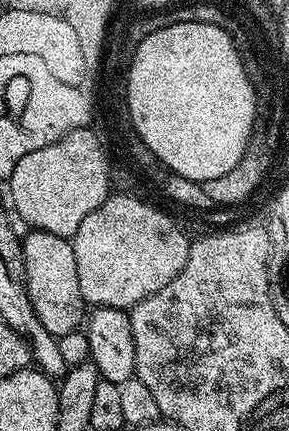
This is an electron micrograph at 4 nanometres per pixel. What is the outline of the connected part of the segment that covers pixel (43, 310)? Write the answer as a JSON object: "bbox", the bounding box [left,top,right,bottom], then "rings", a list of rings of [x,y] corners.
{"bbox":[23,231,86,338],"rings":[[[29,231],[23,237],[26,262],[26,290],[34,306],[34,314],[46,330],[57,338],[77,331],[86,316],[82,290],[78,286],[78,262],[74,262],[71,239],[49,232]]]}

